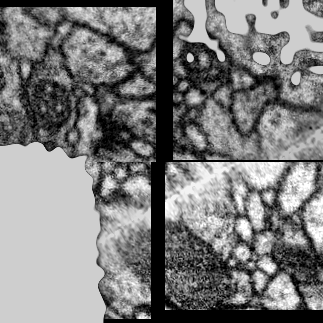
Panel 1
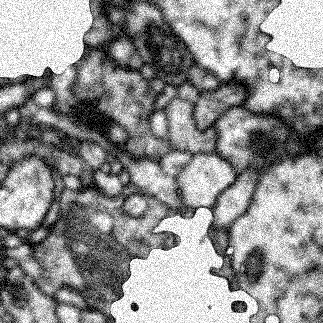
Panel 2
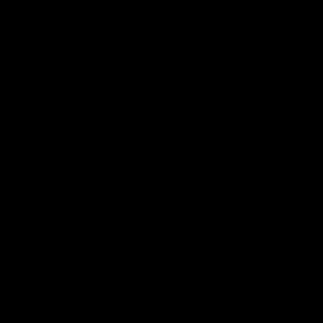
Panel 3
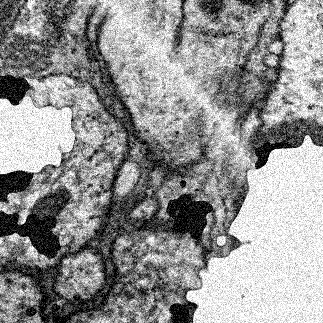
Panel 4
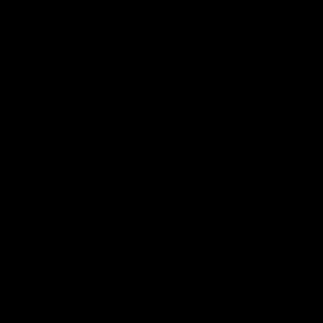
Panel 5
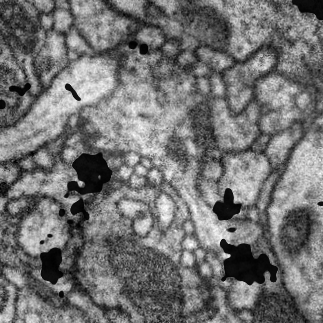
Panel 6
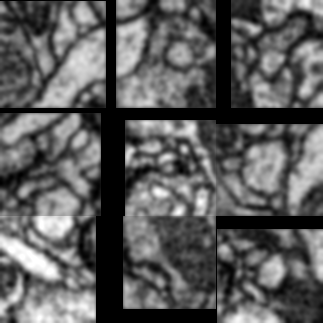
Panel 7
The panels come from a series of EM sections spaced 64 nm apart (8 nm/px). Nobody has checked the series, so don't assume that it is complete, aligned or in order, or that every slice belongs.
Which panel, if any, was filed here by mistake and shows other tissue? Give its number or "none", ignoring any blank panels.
4

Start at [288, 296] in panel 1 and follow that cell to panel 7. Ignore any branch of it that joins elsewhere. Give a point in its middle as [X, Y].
[274, 272]

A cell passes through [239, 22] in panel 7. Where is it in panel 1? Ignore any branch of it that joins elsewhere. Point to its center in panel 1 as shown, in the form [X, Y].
[239, 79]

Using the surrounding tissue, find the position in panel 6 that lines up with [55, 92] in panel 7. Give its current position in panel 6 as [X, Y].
[43, 115]

